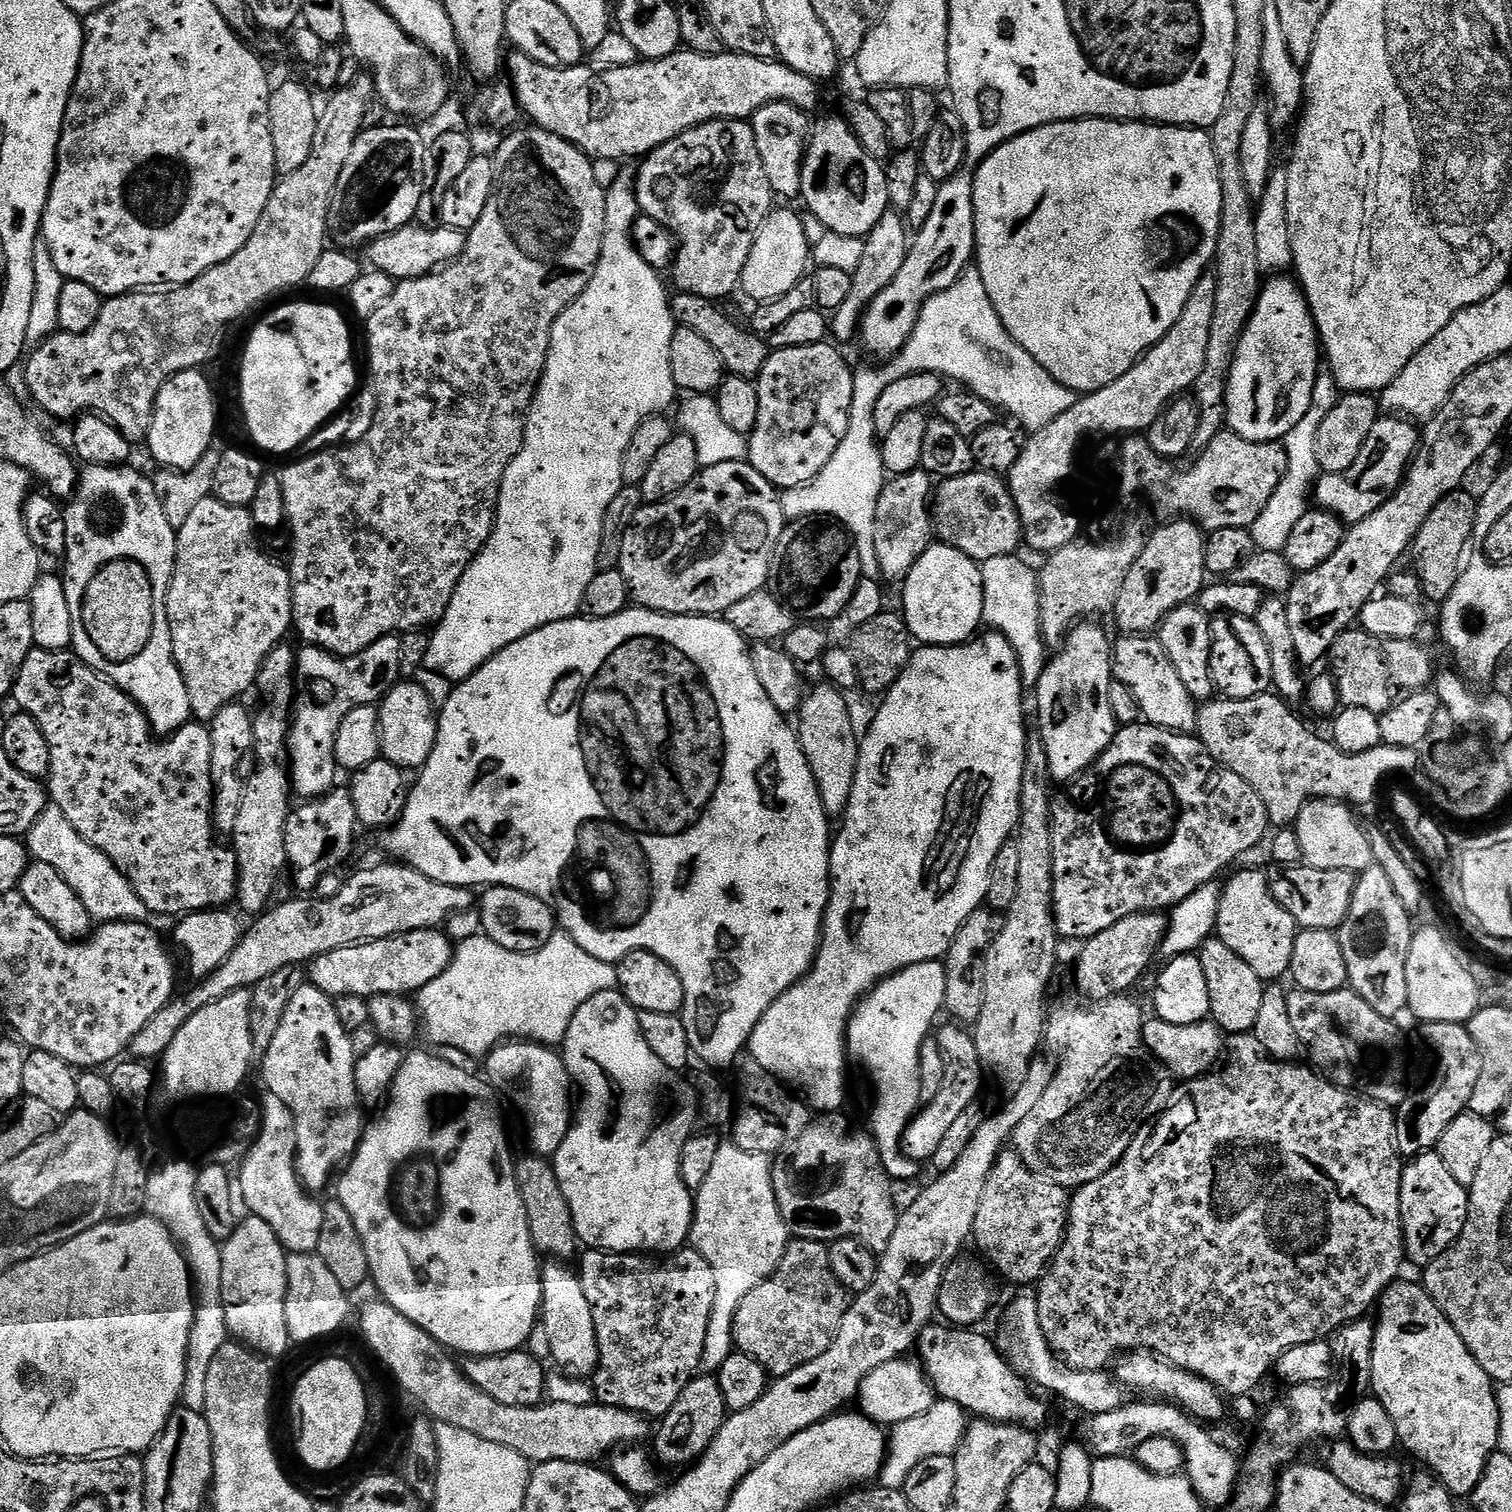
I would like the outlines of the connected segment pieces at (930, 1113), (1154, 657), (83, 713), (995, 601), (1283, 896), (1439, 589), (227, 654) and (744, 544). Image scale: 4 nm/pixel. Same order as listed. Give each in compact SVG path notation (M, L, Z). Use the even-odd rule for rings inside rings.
M955 1023L937 1029L935 1039L939 1046L943 1062L943 1082L936 1098L928 1102L915 1113L914 1119L907 1127L907 1135L903 1139L901 1153L909 1160L919 1164L924 1160L931 1161L940 1146L944 1136L953 1123L964 1114L969 1106L977 1101L977 1094L982 1086L983 1067L978 1060L966 1056L966 1034Z
M1124 634L1119 641L1118 639L1114 644L1114 651L1112 654L1112 666L1114 669L1115 679L1130 689L1137 703L1140 706L1141 715L1143 719L1148 720L1154 724L1153 727L1159 729L1180 730L1182 732L1193 733L1196 729L1196 722L1198 719L1198 710L1195 705L1188 705L1185 701L1189 701L1190 695L1187 690L1182 688L1177 668L1174 662L1169 658L1164 646L1161 644L1157 637L1152 636L1132 636L1136 634Z
M33 647L31 654L22 662L22 666L16 675L16 682L12 686L11 699L16 699L16 708L28 713L42 730L42 734L48 743L50 750L50 766L46 777L46 792L51 803L62 808L70 824L78 832L82 839L98 847L112 859L132 884L133 890L148 908L149 913L157 912L160 916L183 917L189 912L202 912L205 910L220 910L228 903L233 903L236 896L236 881L238 869L236 867L236 853L231 847L216 848L217 833L212 823L212 733L195 722L189 722L181 726L170 738L157 738L144 713L137 707L135 701L109 683L100 673L92 671L83 660L77 658L71 651L47 652L44 648Z
M1014 556L1009 568L1002 566L1001 559L990 559L983 565L984 618L989 629L1005 636L1014 646L1020 663L1020 679L1025 685L1035 686L1044 673L1046 645L1040 635L1040 589L1037 573Z
M1284 866L1279 871L1270 884L1272 897L1296 919L1301 929L1323 932L1339 929L1348 916L1356 889L1357 877L1353 873L1338 870L1320 872L1307 866Z
M1457 490L1446 494L1434 510L1430 510L1430 518L1422 522L1422 530L1418 530L1416 541L1410 549L1416 555L1415 575L1420 581L1423 595L1436 602L1443 602L1454 590L1465 563L1464 551L1476 532L1476 500L1465 490Z
M209 498L198 502L198 506L194 506L194 511L190 513L190 518L186 518L186 522L178 529L174 536L174 553L176 552L176 569L170 572L170 583L168 586L168 598L164 601L164 611L166 621L171 631L173 642L173 652L175 654L175 662L184 682L187 684L192 698L192 711L199 714L201 712L205 718L215 716L219 708L226 704L239 701L243 692L253 691L256 679L260 673L260 667L264 659L268 657L268 652L281 643L290 632L292 626L292 578L287 567L284 568L280 564L275 564L270 557L264 556L262 549L256 545L257 533L251 527L243 528L239 524L239 509L229 508L227 504L221 500Z
M744 460L718 462L709 468L701 467L697 476L677 496L671 496L671 498L662 504L643 505L626 531L621 535L618 544L620 545L620 552L618 554L618 562L616 562L616 569L626 579L629 599L637 607L645 611L650 612L652 610L654 612L674 614L676 618L683 616L692 618L711 616L716 618L730 610L730 606L734 606L735 603L742 601L744 598L748 598L765 587L766 584L764 583L767 582L768 575L771 572L773 575L776 548L780 544L780 535L784 533L785 527L786 519L784 517L784 505L781 504L781 497L778 495L777 489L773 488L772 484L766 478L762 478L762 474L758 474L758 470L754 470L752 465ZM748 484L756 484L756 492Z

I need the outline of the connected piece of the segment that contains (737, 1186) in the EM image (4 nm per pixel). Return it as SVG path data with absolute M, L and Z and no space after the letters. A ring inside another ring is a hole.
M721 1143L714 1158L714 1166L710 1166L710 1174L706 1174L706 1182L702 1182L694 1196L690 1244L706 1258L706 1262L710 1262L716 1283L716 1301L710 1314L710 1326L706 1326L706 1346L700 1359L700 1372L704 1374L719 1373L722 1362L726 1362L728 1355L734 1351L732 1327L742 1298L746 1298L754 1286L758 1286L779 1268L780 1260L790 1243L788 1228L784 1225L785 1213L774 1183L774 1168L768 1165L768 1160L767 1155L747 1152L737 1144Z

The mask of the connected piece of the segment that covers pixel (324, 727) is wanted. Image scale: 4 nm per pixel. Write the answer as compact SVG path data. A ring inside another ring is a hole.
M393 634L366 646L353 656L333 656L324 650L311 654L312 661L298 672L298 691L290 717L288 751L290 753L290 784L300 798L319 798L337 787L336 751L334 742L342 720L350 710L367 704L379 705L388 691L401 683L401 637Z

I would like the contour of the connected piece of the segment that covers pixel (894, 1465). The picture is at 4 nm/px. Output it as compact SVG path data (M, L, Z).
M939 1399L924 1414L918 1414L917 1417L895 1425L886 1444L884 1467L880 1469L879 1483L885 1488L903 1489L907 1485L908 1475L922 1462L935 1461L936 1456L951 1457L964 1441L964 1430L969 1423L969 1417L960 1405Z

